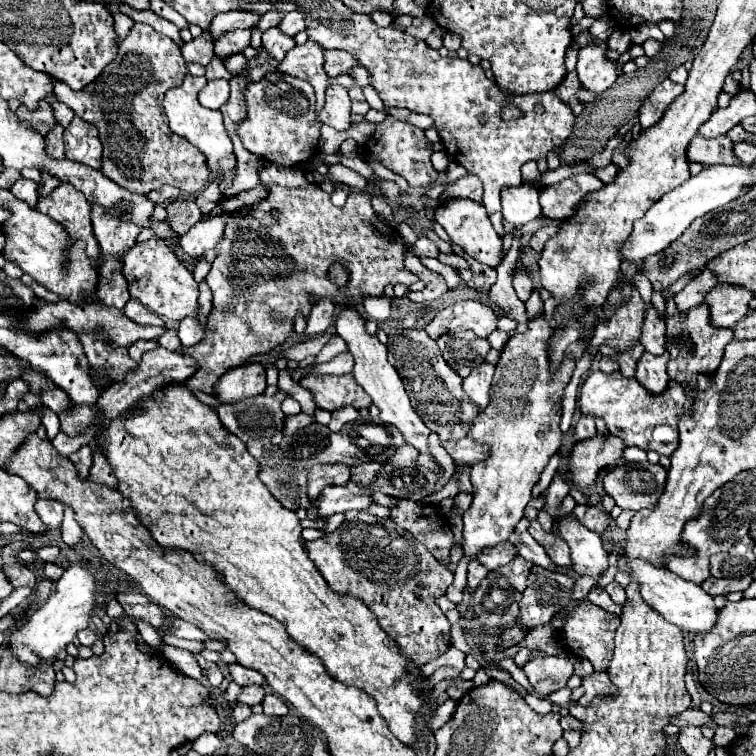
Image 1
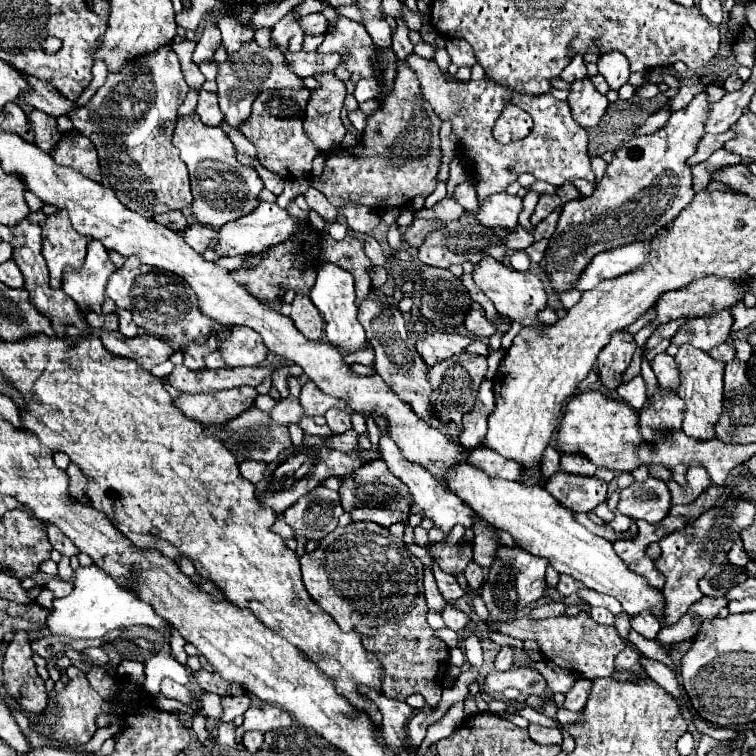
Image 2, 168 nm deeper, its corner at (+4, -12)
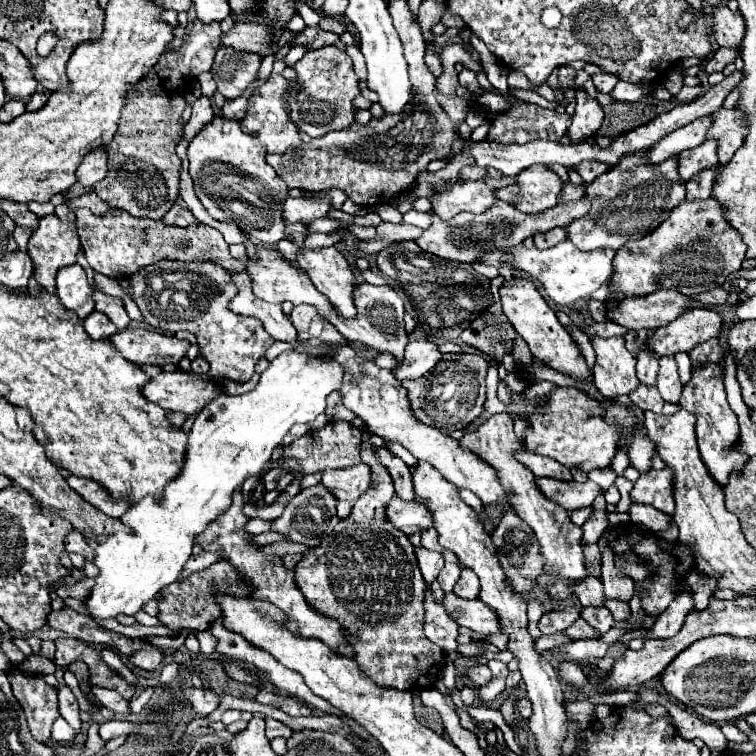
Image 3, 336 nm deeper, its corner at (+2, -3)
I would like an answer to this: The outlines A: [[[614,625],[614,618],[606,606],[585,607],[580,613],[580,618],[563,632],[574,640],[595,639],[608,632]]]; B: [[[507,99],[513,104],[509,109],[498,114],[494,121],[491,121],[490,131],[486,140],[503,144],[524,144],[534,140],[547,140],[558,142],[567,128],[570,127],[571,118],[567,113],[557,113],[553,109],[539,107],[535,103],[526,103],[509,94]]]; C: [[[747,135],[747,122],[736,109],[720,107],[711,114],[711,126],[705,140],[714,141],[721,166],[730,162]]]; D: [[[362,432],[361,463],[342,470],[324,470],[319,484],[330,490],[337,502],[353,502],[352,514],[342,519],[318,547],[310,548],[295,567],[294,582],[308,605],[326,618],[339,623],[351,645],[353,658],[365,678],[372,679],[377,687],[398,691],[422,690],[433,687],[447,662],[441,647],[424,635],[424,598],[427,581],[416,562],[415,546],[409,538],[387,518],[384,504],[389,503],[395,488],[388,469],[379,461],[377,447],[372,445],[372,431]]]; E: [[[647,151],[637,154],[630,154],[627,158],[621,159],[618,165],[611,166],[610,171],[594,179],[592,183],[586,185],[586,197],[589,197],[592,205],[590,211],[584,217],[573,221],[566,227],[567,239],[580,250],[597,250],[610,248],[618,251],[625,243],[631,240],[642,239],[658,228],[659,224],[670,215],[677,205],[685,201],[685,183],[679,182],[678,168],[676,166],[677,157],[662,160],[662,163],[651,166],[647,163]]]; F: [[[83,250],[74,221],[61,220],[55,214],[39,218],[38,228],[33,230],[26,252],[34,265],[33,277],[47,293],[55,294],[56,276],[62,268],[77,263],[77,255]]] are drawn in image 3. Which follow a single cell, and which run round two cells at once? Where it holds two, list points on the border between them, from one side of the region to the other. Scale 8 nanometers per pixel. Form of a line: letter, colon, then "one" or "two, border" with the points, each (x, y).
A: two, border (580, 617), (590, 625), (599, 635)
B: one
C: one
D: two, border (361, 463), (363, 462), (370, 469), (370, 481), (368, 487), (354, 503)
E: one
F: one

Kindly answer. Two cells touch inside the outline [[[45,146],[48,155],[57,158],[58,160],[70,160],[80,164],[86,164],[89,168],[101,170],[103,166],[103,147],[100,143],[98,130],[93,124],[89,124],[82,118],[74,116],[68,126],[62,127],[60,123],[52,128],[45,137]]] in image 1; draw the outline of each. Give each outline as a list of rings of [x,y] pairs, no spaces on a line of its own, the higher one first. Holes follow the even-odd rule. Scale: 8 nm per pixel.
[[[74,116],[70,124],[65,126],[63,142],[65,159],[101,170],[103,147],[96,126]]]
[[[56,123],[56,126],[52,128],[52,131],[48,132],[45,137],[45,146],[48,155],[57,158],[58,160],[65,159],[63,133],[65,127],[62,127],[60,123]]]

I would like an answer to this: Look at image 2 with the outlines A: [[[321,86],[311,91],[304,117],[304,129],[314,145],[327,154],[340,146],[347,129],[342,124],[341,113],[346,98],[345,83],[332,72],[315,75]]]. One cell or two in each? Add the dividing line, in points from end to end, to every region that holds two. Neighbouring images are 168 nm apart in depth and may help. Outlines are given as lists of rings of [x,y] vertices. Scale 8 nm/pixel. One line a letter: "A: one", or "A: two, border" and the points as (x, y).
A: one

